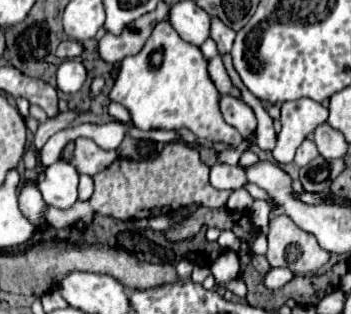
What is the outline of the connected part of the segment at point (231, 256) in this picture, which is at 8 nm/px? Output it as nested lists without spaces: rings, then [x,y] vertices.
[[[223,252],[211,266],[211,274],[219,288],[239,276],[239,256],[235,252]]]

